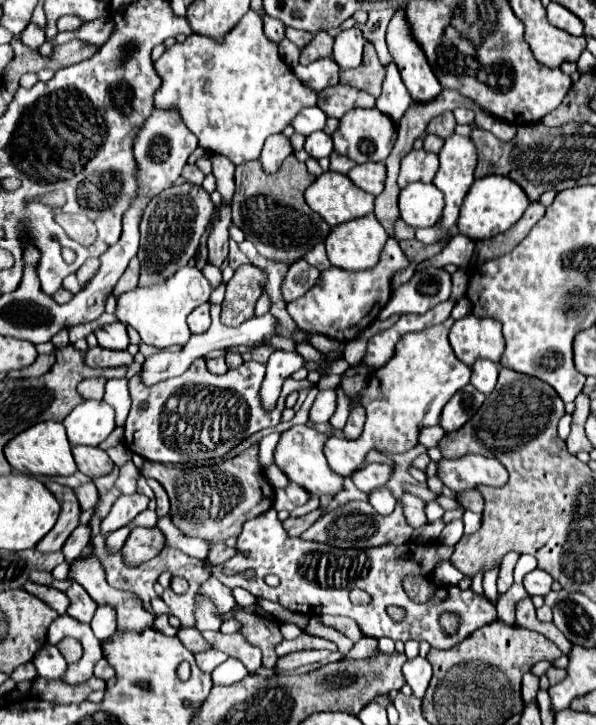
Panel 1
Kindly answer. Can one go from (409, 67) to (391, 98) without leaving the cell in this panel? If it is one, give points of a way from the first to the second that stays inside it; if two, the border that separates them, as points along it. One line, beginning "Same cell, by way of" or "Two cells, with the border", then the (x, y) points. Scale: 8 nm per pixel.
Two cells, with the border (392, 62), (397, 65), (401, 78), (414, 101)

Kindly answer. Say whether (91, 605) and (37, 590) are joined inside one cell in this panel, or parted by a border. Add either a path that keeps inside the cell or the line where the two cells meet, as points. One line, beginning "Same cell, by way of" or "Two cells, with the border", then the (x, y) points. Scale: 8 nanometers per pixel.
Two cells, with the border (66, 613), (67, 608), (70, 604), (70, 600), (67, 596), (67, 593)

